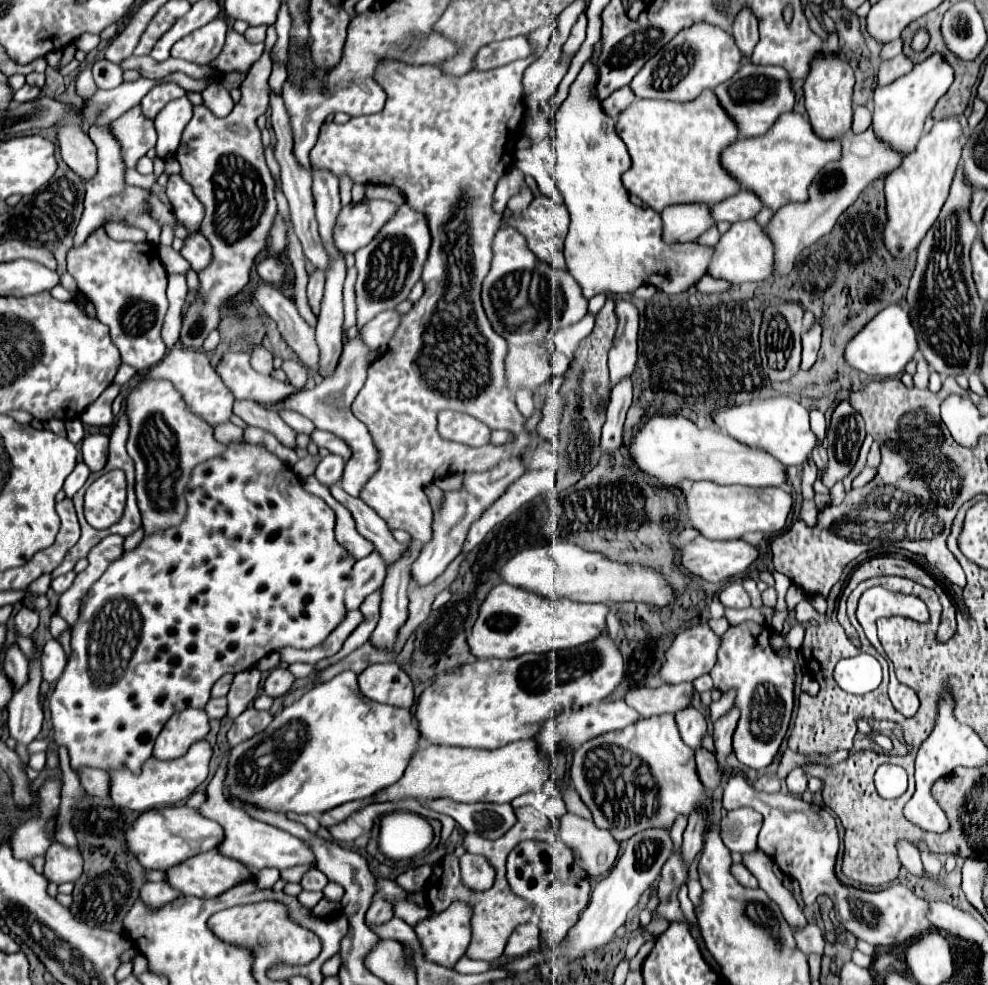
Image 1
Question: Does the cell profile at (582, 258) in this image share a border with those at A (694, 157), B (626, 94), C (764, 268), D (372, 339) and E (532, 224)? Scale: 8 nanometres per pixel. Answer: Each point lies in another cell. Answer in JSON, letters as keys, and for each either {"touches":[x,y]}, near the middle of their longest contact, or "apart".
{"A":{"touches":[628,154]},"B":{"touches":[604,111]},"C":{"touches":[709,260]},"D":"apart","E":{"touches":[568,225]}}

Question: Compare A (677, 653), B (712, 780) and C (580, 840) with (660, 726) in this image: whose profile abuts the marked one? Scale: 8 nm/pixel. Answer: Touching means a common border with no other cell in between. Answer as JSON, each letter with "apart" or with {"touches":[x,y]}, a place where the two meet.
{"A":"apart","B":{"touches":[696,770]},"C":{"touches":[606,830]}}

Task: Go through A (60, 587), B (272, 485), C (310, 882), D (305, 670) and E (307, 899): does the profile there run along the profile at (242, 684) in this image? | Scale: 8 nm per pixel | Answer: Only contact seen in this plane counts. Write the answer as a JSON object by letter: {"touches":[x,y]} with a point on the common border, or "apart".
{"A":"apart","B":{"touches":[244,670]},"C":"apart","D":"apart","E":"apart"}

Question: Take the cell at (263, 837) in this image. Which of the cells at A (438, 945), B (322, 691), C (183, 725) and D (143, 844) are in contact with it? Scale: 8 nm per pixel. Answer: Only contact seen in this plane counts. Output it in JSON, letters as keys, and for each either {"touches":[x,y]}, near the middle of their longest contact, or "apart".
{"A":"apart","B":{"touches":[223,780]},"C":"apart","D":{"touches":[216,822]}}

